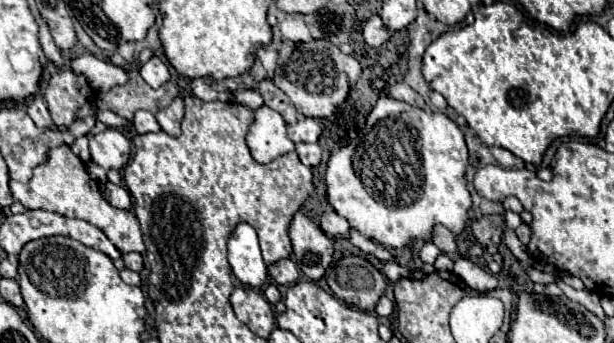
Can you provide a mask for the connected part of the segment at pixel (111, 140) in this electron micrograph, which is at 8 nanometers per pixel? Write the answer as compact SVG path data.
M105 128L103 132L95 134L89 142L91 160L99 164L105 170L119 170L127 164L131 154L131 142L117 130L117 128Z

